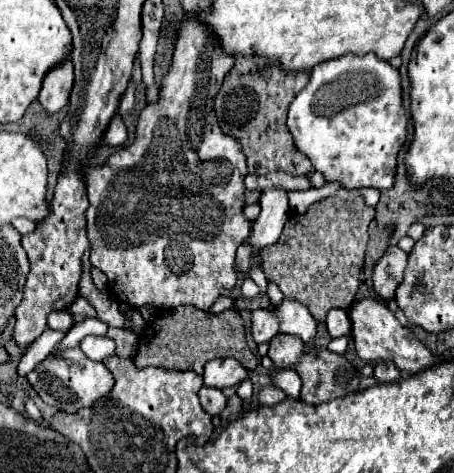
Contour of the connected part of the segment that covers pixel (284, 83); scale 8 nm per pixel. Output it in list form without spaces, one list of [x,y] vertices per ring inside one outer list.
[[[238,58],[232,70],[226,74],[214,100],[214,112],[220,128],[240,142],[248,162],[248,174],[284,170],[292,176],[308,176],[312,172],[312,164],[300,150],[296,150],[286,128],[288,106],[306,86],[306,82],[308,74],[284,74],[282,70],[276,70],[276,66],[256,74],[256,70],[252,70],[252,62],[244,62],[244,58]]]

